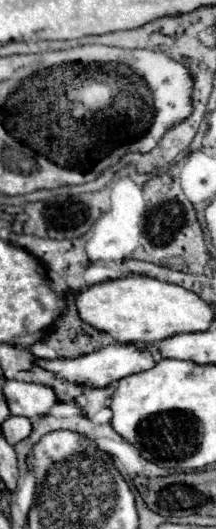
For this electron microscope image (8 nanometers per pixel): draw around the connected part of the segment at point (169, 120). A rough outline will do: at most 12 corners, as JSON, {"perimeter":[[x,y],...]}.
{"perimeter":[[81,46],[31,62],[129,64],[157,100],[153,128],[129,152],[151,152],[193,114],[193,76],[153,50]]}

